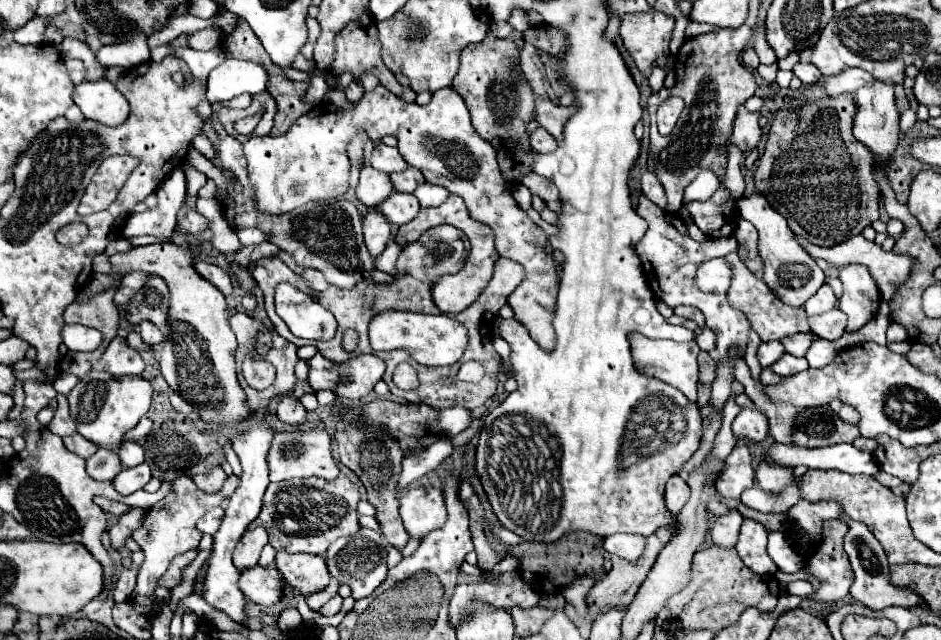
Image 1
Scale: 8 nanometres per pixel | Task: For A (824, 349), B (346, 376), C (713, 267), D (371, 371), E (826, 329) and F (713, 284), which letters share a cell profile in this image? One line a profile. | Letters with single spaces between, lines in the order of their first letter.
A
B D
C F
E

